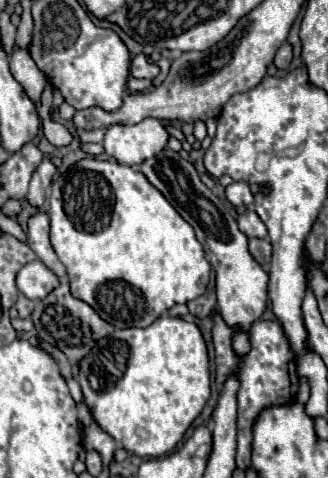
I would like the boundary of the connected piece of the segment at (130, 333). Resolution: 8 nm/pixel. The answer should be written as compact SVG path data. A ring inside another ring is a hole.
M158 317L148 327L116 329L80 361L78 383L98 425L140 457L170 453L210 397L210 361L200 329L182 317Z

